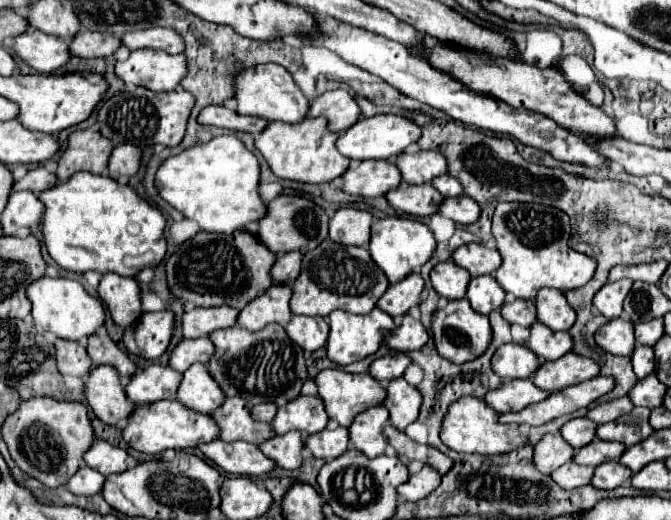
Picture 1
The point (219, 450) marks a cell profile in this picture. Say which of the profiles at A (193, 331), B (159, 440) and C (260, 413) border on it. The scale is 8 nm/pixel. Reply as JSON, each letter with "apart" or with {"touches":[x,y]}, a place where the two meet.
{"A":"apart","B":{"touches":[206,442]},"C":"apart"}

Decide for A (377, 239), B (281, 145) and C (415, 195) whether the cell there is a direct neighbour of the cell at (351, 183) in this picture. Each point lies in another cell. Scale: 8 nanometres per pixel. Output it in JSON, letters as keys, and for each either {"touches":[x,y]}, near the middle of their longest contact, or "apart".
{"A":"apart","B":{"touches":[346,169]},"C":{"touches":[392,189]}}

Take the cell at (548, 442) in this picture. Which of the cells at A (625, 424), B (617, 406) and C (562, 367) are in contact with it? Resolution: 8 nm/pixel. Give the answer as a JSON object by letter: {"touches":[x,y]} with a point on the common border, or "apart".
{"A":"apart","B":"apart","C":"apart"}

